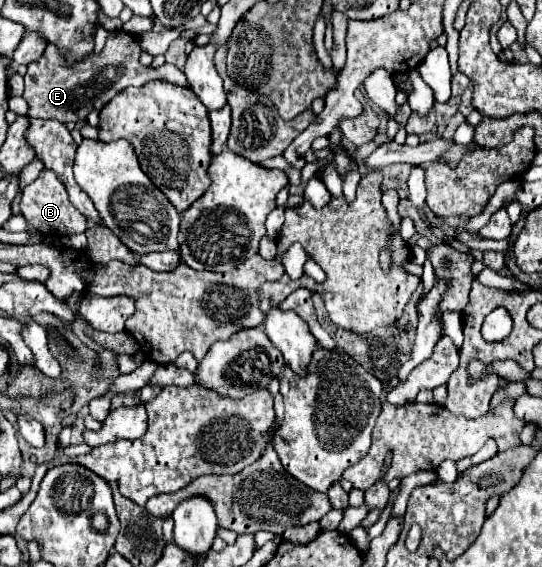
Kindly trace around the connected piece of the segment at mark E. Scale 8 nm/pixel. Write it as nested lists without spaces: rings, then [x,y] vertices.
[[[113,31],[107,37],[105,49],[101,55],[89,55],[85,61],[79,61],[73,67],[67,67],[65,61],[61,61],[61,55],[53,45],[45,49],[39,61],[27,67],[25,75],[25,93],[23,99],[29,103],[29,117],[41,117],[41,119],[55,119],[61,123],[79,123],[85,121],[91,111],[101,111],[119,91],[123,91],[129,85],[141,87],[153,79],[163,79],[169,83],[175,83],[179,87],[189,87],[185,73],[179,71],[175,65],[165,63],[163,67],[149,69],[139,63],[141,47],[135,41],[133,35],[123,31]]]

